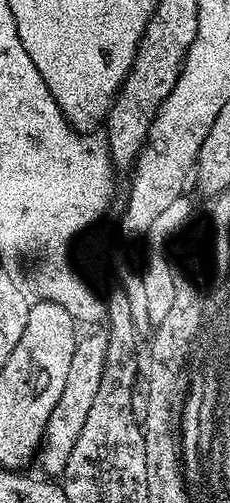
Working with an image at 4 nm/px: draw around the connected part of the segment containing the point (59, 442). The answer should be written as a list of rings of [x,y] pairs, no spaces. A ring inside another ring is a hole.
[[[109,331],[90,332],[86,337],[83,335],[72,350],[72,363],[68,369],[68,378],[64,381],[64,394],[60,394],[60,402],[56,402],[56,410],[52,410],[46,423],[46,432],[42,435],[40,461],[47,477],[61,477],[64,466],[68,466],[68,454],[72,454],[72,446],[76,446],[80,430],[84,430],[88,410],[96,399],[100,377],[104,375],[104,358],[108,358],[109,341]]]

